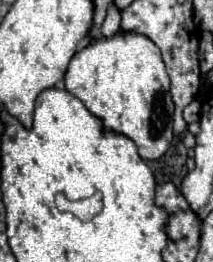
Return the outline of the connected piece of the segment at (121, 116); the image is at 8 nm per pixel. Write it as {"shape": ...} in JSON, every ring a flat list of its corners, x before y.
{"shape":[[118,30,114,36,94,36,88,46,84,46,80,52,74,54,70,60,70,66,64,76,66,90,80,98,84,106,104,120,104,128,116,130,128,138,132,138,138,146,138,152,144,160,156,160,160,158,170,142,172,142,172,114,174,114,174,102,170,96,170,78,166,74,162,54,158,46,136,32,124,32]]}

